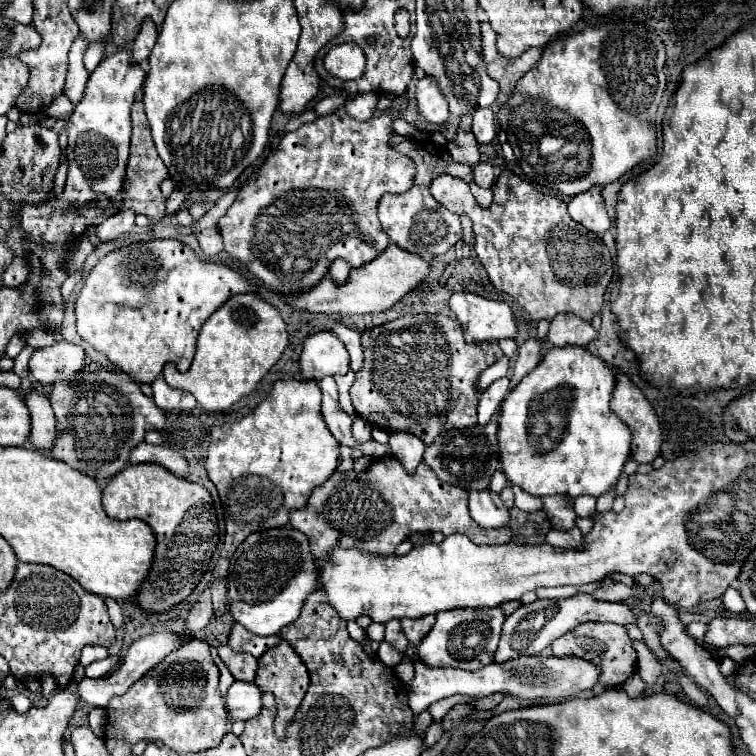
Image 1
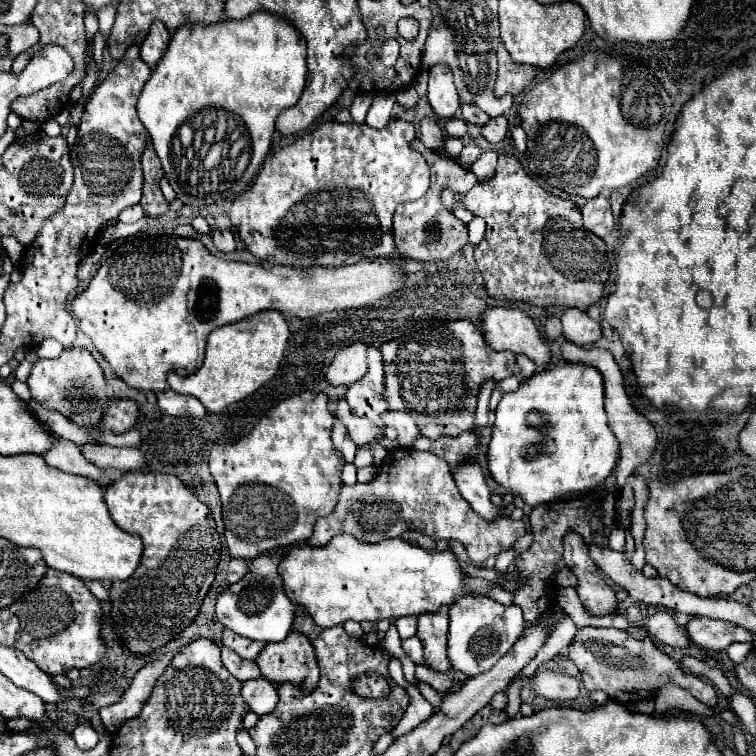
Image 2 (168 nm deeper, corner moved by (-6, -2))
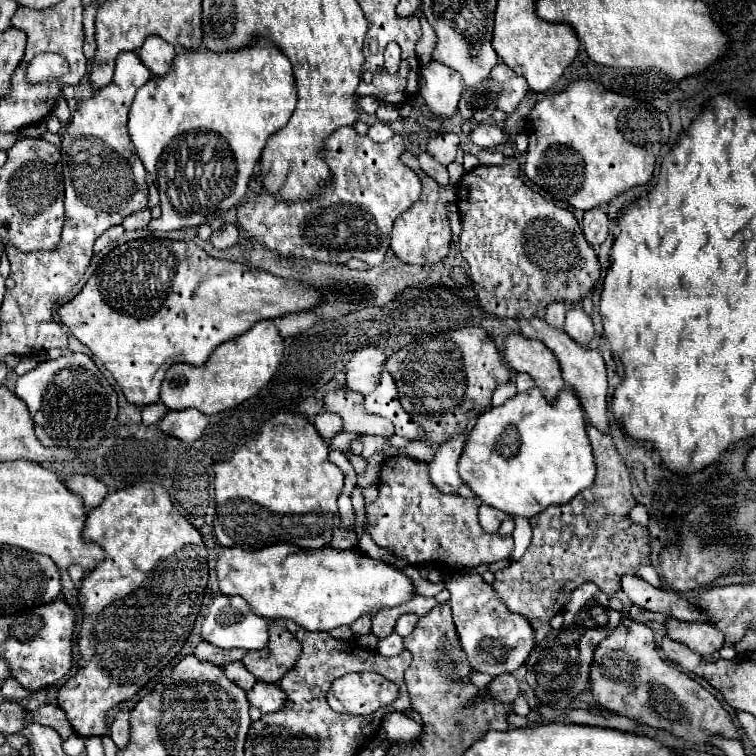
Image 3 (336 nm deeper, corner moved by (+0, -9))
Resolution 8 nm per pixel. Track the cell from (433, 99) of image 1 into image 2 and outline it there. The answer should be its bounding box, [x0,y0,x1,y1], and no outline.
[429,64,459,118]

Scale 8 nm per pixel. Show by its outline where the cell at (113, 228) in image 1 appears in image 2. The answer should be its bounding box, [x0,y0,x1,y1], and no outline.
[119,204,143,222]

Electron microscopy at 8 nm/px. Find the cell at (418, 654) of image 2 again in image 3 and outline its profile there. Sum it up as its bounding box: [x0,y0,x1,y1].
[377,633,405,657]

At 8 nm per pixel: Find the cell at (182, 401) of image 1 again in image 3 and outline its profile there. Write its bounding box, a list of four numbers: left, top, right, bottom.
[159,409,207,443]

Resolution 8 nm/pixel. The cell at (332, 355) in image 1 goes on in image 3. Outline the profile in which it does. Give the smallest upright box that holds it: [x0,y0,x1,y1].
[345,347,385,395]

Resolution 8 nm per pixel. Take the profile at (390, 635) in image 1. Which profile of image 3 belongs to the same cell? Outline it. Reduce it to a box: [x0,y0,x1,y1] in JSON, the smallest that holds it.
[395,615,417,637]

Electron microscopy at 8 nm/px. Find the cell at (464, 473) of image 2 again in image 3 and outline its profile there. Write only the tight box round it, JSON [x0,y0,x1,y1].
[429,435,467,493]

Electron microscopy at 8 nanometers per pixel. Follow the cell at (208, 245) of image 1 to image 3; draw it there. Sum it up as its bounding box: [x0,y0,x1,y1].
[211,223,239,249]

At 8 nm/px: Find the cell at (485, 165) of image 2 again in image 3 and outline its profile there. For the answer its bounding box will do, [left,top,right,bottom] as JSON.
[477,151,503,165]

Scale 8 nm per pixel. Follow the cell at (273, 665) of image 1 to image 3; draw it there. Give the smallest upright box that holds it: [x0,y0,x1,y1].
[243,625,301,683]

